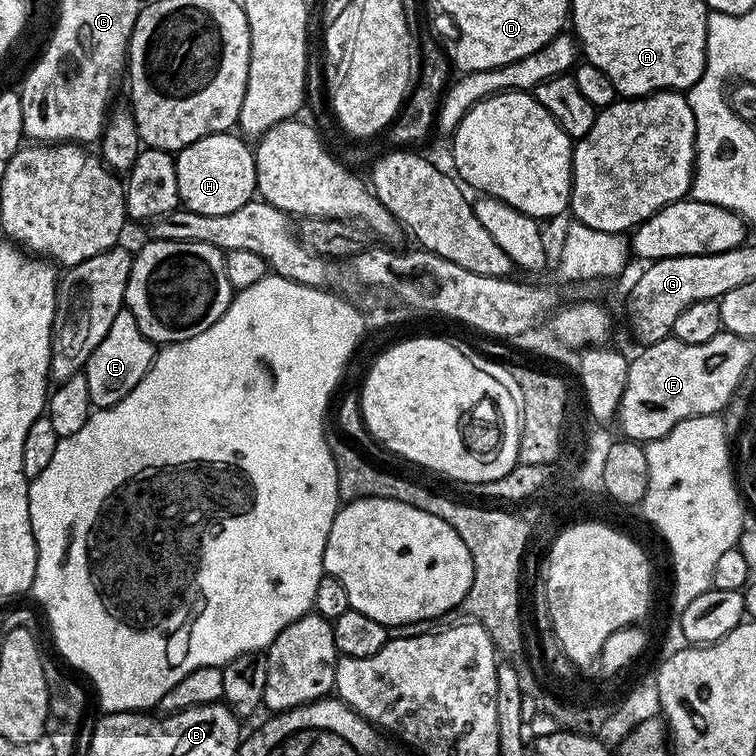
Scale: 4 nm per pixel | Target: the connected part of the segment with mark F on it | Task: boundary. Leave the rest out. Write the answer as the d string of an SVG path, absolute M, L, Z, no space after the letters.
M721 330L710 338L710 342L687 344L675 338L659 340L653 344L641 347L640 353L631 357L628 373L626 374L626 390L620 399L618 421L625 437L637 442L657 440L678 422L691 416L715 416L723 413L728 404L728 399L741 387L744 371L752 364L753 341L746 336L739 336L727 330Z

